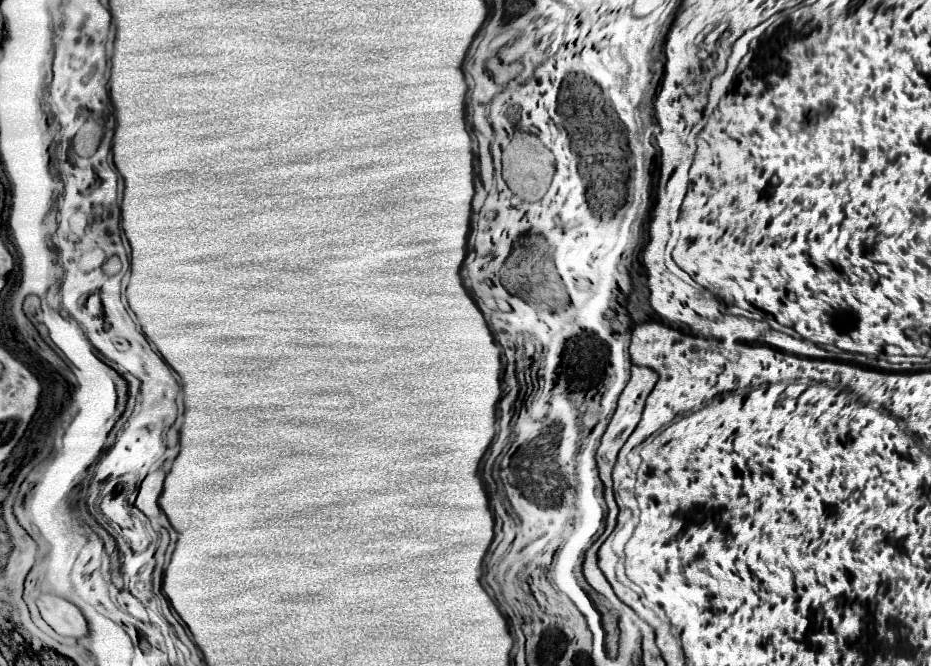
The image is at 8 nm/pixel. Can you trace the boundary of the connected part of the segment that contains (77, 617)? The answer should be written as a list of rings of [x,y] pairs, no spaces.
[[[44,594],[38,598],[38,608],[42,618],[60,634],[60,636],[72,636],[72,638],[84,638],[88,634],[86,620],[82,612],[68,600]]]

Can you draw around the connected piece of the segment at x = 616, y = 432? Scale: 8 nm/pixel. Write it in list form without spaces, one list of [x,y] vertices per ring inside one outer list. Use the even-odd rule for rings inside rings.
[[[632,366],[630,368],[630,382],[628,386],[624,388],[620,400],[618,400],[618,408],[600,440],[600,446],[596,450],[596,462],[598,462],[598,470],[600,470],[600,480],[604,482],[604,498],[606,498],[606,504],[608,504],[608,520],[606,520],[606,530],[602,536],[610,536],[612,530],[616,528],[616,518],[618,518],[618,504],[614,500],[614,490],[612,490],[612,468],[616,464],[616,456],[618,456],[618,450],[624,446],[624,442],[628,440],[628,436],[634,432],[636,424],[640,422],[640,416],[642,416],[642,410],[644,410],[644,402],[646,398],[650,396],[650,392],[654,390],[654,384],[658,382],[658,374],[650,368],[644,368],[644,366]]]

